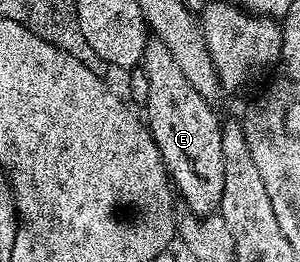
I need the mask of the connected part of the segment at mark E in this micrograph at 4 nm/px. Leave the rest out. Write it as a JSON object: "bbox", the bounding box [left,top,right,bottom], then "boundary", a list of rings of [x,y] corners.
{"bbox":[140,37,224,216],"boundary":[[[155,37],[147,41],[142,52],[140,68],[148,76],[148,100],[144,103],[144,121],[158,145],[173,189],[186,201],[191,214],[205,216],[221,207],[224,196],[224,148],[222,122],[214,115],[215,107],[188,84],[175,58]]]}

